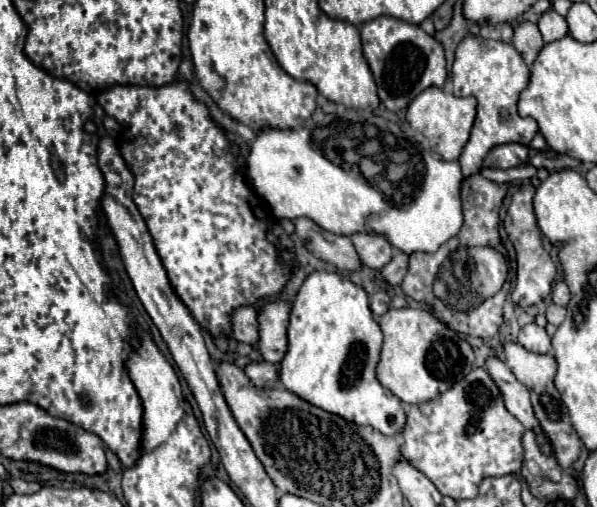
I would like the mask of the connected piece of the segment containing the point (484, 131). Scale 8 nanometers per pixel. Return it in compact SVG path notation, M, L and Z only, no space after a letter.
M466 35L458 49L456 59L452 65L452 81L454 81L454 95L472 95L478 101L476 121L470 133L468 143L460 155L460 167L464 177L470 177L480 171L482 159L486 153L502 143L522 143L528 145L538 131L538 123L532 117L520 117L516 111L518 95L528 85L528 67L520 53L506 41L482 39L478 35Z

